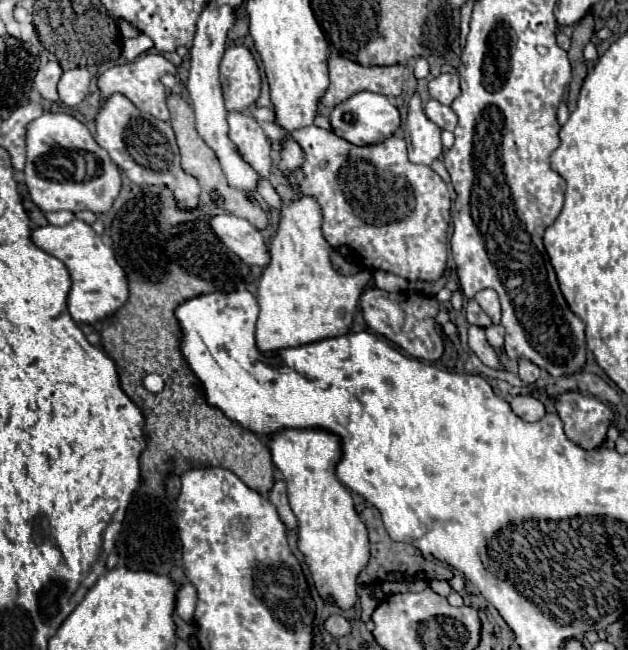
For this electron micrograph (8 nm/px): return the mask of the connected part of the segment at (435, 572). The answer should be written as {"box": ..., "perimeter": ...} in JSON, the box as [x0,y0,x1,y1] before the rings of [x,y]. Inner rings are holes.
{"box":[359,507,451,585],"perimeter":[[[365,507],[361,511],[361,521],[367,525],[369,539],[371,539],[371,559],[365,565],[365,569],[359,573],[359,583],[361,585],[373,585],[373,583],[383,583],[383,581],[401,581],[401,577],[387,577],[389,573],[407,573],[405,579],[451,579],[451,569],[447,565],[441,565],[439,561],[427,561],[419,555],[417,549],[413,549],[409,543],[397,543],[393,541],[381,521],[381,515],[375,507]]]}

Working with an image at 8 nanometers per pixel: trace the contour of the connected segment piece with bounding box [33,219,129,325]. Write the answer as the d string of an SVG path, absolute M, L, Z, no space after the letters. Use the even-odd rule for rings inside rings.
M71 221L65 227L45 225L37 227L33 231L33 243L47 251L49 255L61 259L71 275L71 291L69 291L69 313L77 323L97 323L109 315L113 315L117 309L125 305L129 297L128 279L123 267L117 263L115 253L111 247L107 247L101 237L87 225L85 221Z

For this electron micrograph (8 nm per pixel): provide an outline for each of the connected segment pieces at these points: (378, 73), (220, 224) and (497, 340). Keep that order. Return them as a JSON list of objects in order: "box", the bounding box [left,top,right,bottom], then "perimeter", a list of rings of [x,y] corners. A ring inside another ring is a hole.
[{"box":[321,57,403,107],"perimeter":[[[331,57],[329,63],[329,87],[321,97],[321,103],[335,107],[359,91],[371,91],[387,97],[401,95],[403,67],[363,67],[345,57]]]},{"box":[211,215,269,267],"perimeter":[[[219,215],[211,221],[217,237],[245,263],[267,267],[269,265],[269,247],[263,235],[245,219],[233,215]]]},{"box":[487,325,505,349],"perimeter":[[[491,325],[487,331],[487,341],[491,347],[495,349],[501,349],[503,347],[503,335],[505,335],[505,329],[501,325]]]}]

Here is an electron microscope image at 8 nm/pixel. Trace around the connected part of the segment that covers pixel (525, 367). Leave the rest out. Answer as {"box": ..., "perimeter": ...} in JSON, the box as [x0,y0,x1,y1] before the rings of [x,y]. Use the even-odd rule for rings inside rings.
{"box":[517,359,541,385],"perimeter":[[[519,359],[519,373],[517,373],[527,385],[533,385],[537,379],[539,379],[539,375],[541,375],[541,369],[535,365],[535,363],[531,363],[529,359]]]}

